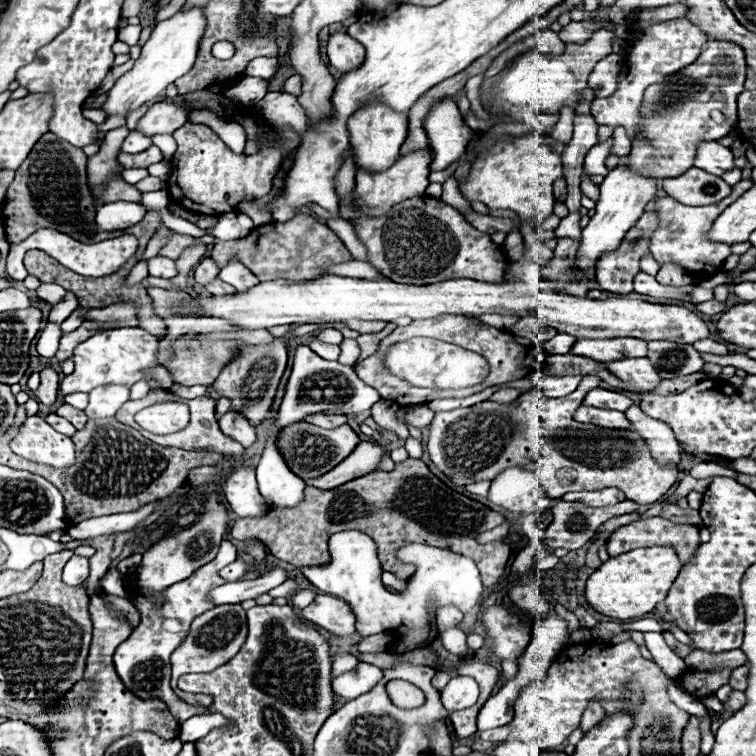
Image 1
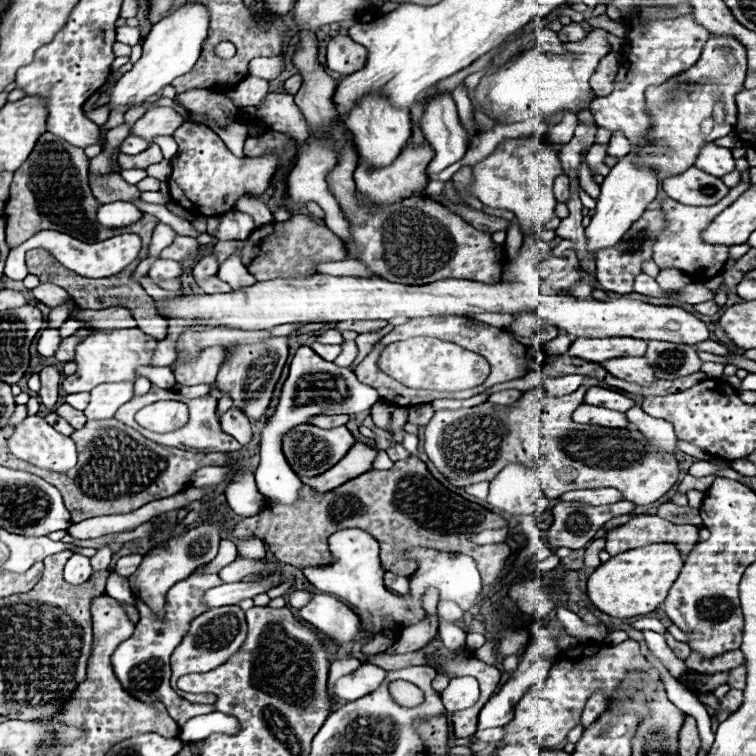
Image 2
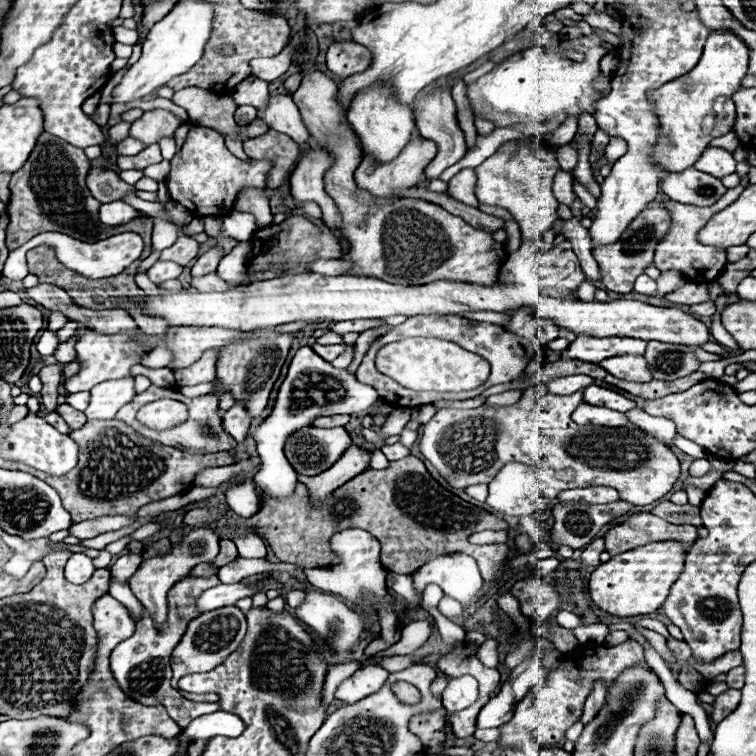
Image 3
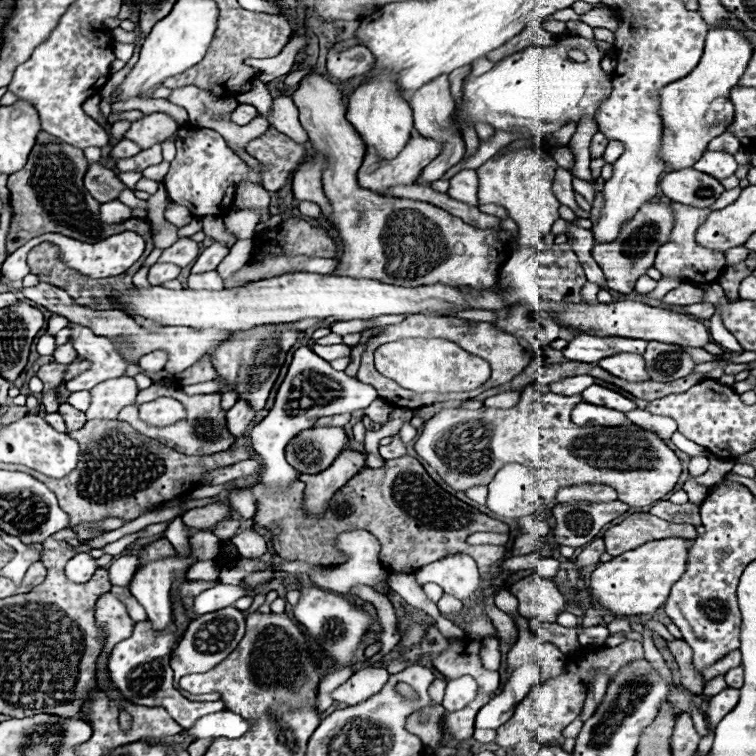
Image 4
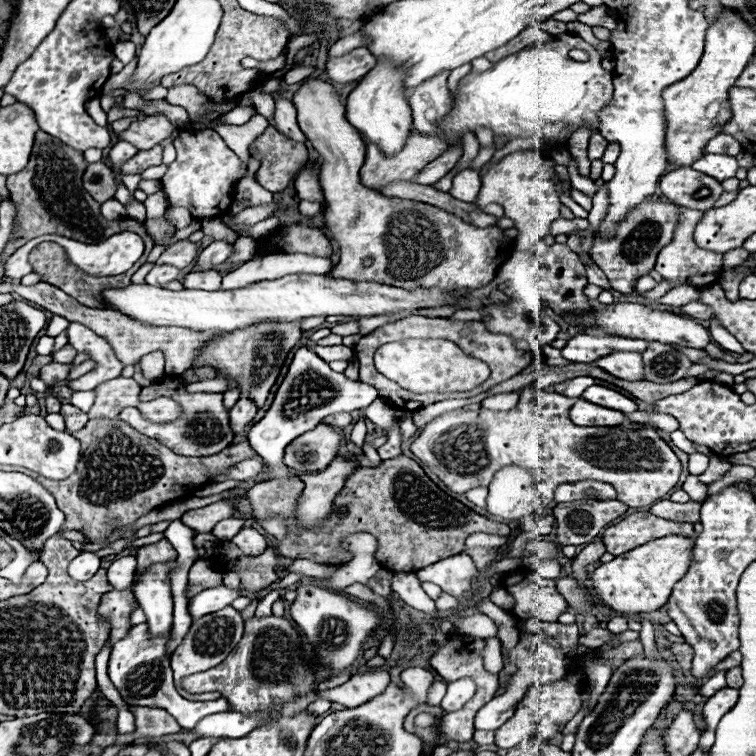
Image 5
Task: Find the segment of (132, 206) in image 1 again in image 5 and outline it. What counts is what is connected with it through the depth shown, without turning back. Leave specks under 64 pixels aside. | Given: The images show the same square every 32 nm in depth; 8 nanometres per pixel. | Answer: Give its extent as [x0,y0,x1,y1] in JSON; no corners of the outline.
[102,198,126,220]

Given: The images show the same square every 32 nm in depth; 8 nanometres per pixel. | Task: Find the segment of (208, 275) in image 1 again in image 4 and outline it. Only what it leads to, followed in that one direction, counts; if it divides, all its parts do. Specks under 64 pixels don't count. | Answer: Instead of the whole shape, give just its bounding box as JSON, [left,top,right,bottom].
[192,242,230,272]

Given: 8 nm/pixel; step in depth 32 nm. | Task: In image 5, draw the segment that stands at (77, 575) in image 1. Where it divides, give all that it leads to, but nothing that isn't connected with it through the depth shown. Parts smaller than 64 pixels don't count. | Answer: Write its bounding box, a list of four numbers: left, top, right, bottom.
[68,551,100,581]

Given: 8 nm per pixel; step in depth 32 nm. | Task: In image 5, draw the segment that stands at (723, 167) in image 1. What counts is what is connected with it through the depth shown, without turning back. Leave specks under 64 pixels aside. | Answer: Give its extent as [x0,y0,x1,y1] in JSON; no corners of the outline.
[692,154,738,180]

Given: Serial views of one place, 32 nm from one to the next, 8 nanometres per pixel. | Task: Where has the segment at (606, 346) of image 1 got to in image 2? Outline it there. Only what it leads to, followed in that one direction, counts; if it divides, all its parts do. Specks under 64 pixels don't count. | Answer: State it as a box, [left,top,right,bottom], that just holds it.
[566,338,646,362]

